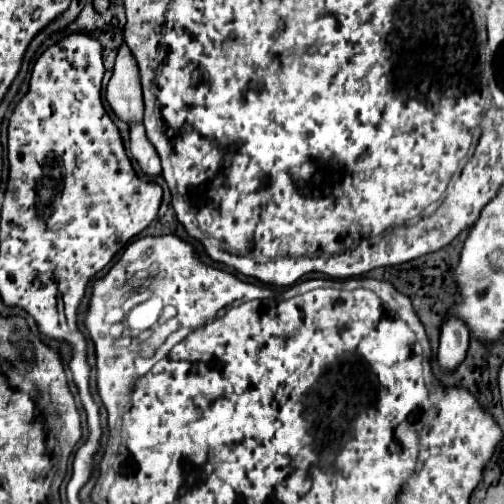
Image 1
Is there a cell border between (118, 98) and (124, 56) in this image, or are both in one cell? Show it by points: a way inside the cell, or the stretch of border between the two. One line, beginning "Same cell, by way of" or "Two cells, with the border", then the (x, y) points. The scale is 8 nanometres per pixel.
Same cell, by way of (118, 77)

